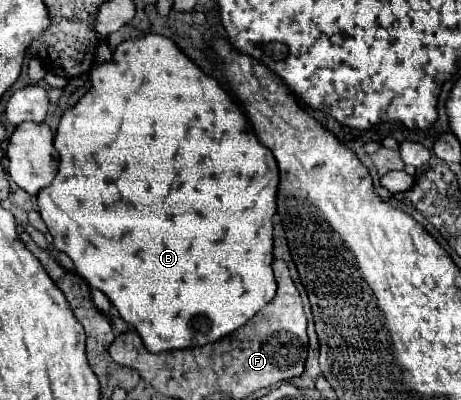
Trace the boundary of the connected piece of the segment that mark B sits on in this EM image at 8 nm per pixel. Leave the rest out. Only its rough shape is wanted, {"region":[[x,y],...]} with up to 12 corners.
{"region":[[163,35],[61,115],[53,245],[151,353],[277,291],[279,169]]}

